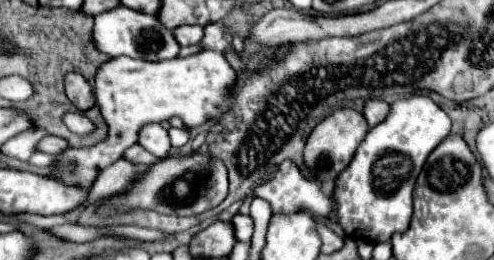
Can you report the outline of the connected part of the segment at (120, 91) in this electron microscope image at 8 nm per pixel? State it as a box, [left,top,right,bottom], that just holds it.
[50,50,238,188]

